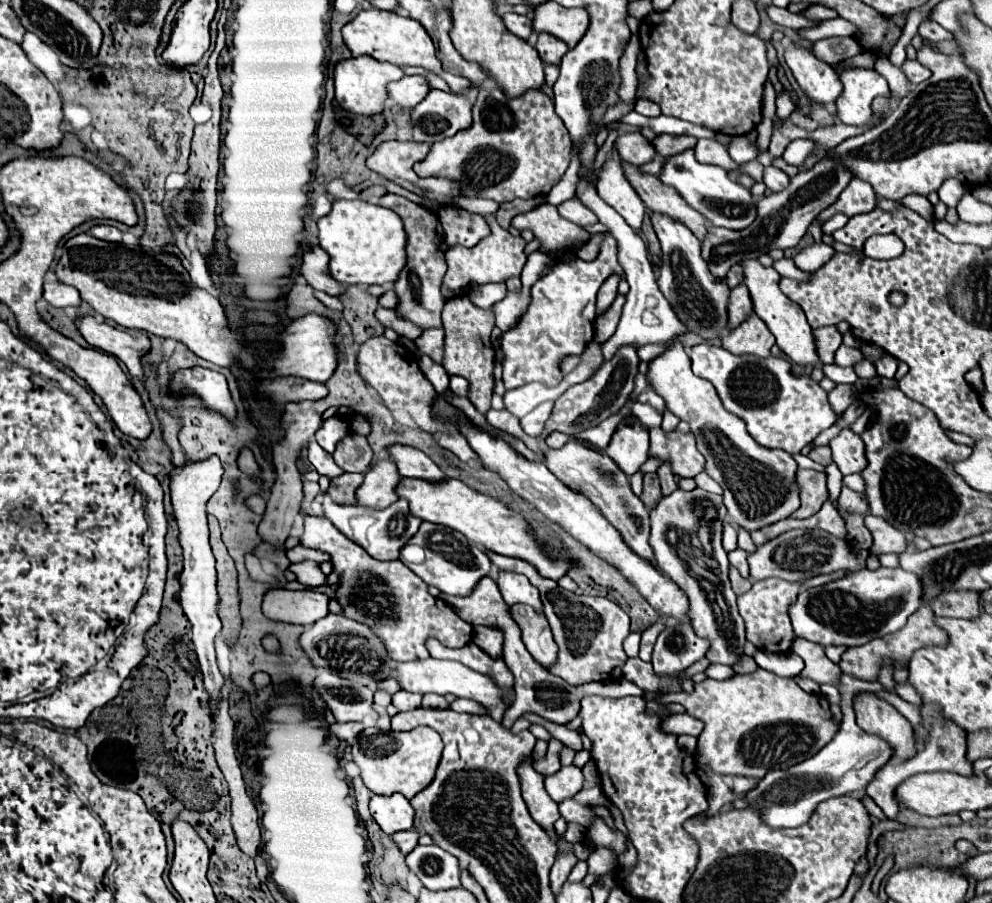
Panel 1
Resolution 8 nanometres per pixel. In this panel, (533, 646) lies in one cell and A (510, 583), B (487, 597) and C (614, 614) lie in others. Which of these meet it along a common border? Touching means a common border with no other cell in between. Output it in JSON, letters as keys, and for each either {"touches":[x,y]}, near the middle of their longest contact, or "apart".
{"A":{"touches":[528,605]},"B":{"touches":[513,619]},"C":{"touches":[553,636]}}

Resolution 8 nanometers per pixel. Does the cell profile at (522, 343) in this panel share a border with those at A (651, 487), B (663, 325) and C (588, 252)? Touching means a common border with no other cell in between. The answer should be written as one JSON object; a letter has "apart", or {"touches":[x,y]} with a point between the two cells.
{"A":"apart","B":{"touches":[616,254]},"C":{"touches":[597,253]}}

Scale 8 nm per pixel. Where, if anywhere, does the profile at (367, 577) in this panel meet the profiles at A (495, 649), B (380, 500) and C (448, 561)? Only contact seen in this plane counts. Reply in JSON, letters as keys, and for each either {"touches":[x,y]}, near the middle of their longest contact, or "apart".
{"A":{"touches":[472,633]},"B":"apart","C":{"touches":[416,574]}}

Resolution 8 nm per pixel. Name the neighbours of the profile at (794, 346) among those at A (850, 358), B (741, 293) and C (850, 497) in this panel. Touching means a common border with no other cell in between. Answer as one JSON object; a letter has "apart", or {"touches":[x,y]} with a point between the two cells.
{"A":"apart","B":{"touches":[749,296]},"C":"apart"}

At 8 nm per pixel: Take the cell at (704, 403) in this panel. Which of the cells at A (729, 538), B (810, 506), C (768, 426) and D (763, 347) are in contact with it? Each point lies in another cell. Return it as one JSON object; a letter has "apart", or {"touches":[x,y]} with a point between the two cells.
{"A":{"touches":[732,525]},"B":{"touches":[799,493]},"C":{"touches":[732,412]},"D":"apart"}

